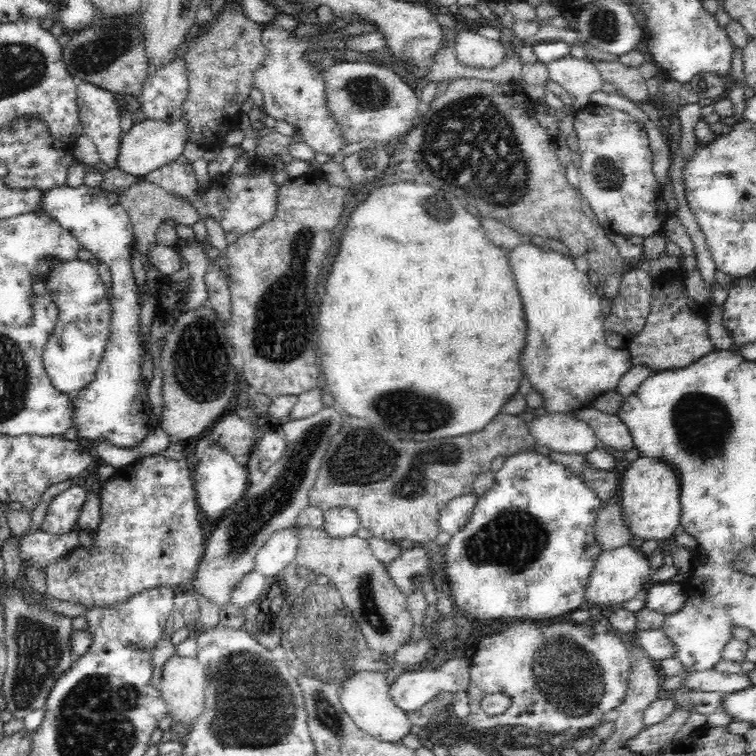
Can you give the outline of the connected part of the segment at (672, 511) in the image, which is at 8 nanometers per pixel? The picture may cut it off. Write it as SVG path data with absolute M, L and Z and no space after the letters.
M640 456L638 460L630 463L630 468L622 474L622 477L624 478L617 482L617 490L621 498L619 505L624 522L632 531L632 537L636 536L644 541L670 539L681 520L681 470L671 462L664 462L650 456Z

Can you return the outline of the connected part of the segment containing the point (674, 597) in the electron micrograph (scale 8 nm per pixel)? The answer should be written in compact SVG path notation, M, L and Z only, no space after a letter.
M656 582L647 588L645 607L665 615L672 614L684 606L686 597L680 582Z

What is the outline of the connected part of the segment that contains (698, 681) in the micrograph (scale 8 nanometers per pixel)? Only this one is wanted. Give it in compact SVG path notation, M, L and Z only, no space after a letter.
M717 668L689 671L686 680L682 682L682 688L686 690L702 692L721 692L722 694L732 694L742 689L750 688L752 683L747 675L742 672L728 673Z

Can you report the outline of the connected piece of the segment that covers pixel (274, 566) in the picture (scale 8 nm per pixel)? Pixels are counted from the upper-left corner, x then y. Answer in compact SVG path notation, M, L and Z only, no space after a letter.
M295 526L280 530L255 554L255 570L266 577L276 576L295 560L298 548Z

